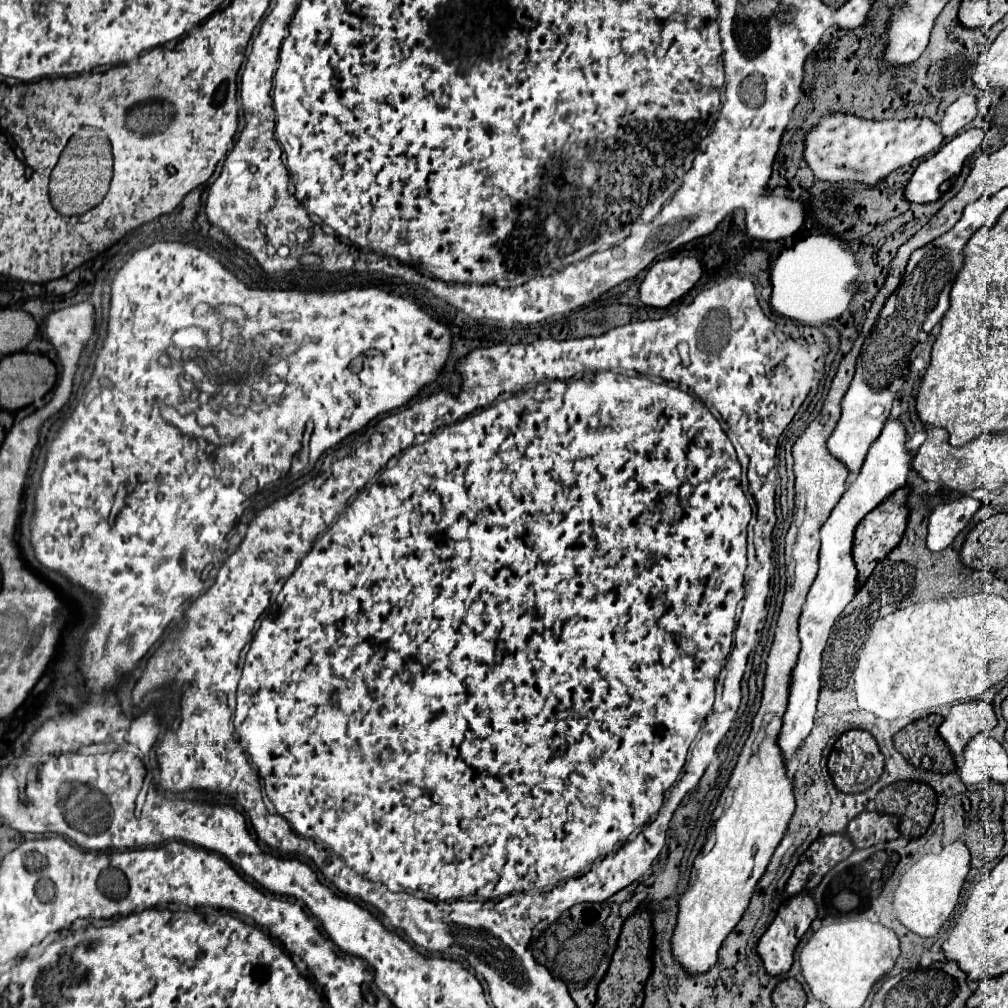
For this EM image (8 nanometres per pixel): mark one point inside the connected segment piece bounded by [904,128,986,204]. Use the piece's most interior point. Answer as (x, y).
(946, 164)

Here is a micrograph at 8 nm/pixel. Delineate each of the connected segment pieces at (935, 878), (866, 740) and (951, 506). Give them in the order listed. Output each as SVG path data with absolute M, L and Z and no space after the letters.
M962 842L944 846L938 854L922 856L900 880L894 892L898 920L918 936L934 936L958 904L962 884L970 872L970 852Z
M866 730L844 732L836 740L836 744L828 756L828 774L832 776L836 790L840 790L844 794L856 794L856 792L868 790L882 774L882 752L880 752L874 736Z
M962 496L948 502L934 504L928 520L928 548L930 552L942 552L952 544L952 540L968 526L972 516L978 512L980 500Z

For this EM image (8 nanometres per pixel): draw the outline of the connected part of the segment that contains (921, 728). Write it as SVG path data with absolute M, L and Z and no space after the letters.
M930 714L914 720L894 736L896 750L918 768L940 774L954 772L956 770L954 754L938 734L940 724L942 724L940 714Z

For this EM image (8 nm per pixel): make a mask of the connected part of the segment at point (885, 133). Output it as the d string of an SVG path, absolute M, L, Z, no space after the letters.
M830 114L806 136L804 156L814 176L822 182L854 182L872 188L896 168L936 152L944 142L944 136L940 136L940 128L936 126L938 124L928 118L860 120L848 114Z

